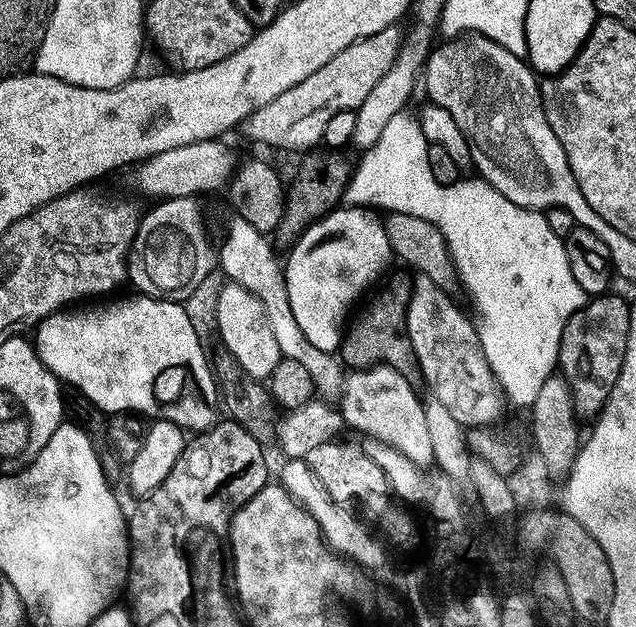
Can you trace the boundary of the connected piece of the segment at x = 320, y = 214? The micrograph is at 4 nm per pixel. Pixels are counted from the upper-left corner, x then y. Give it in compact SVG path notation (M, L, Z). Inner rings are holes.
M311 151L299 165L299 174L295 182L290 182L286 190L287 206L283 209L281 223L275 228L273 245L276 250L289 251L301 239L301 235L311 225L316 225L323 217L328 217L340 208L343 193L351 182L353 165L346 161L339 151Z

